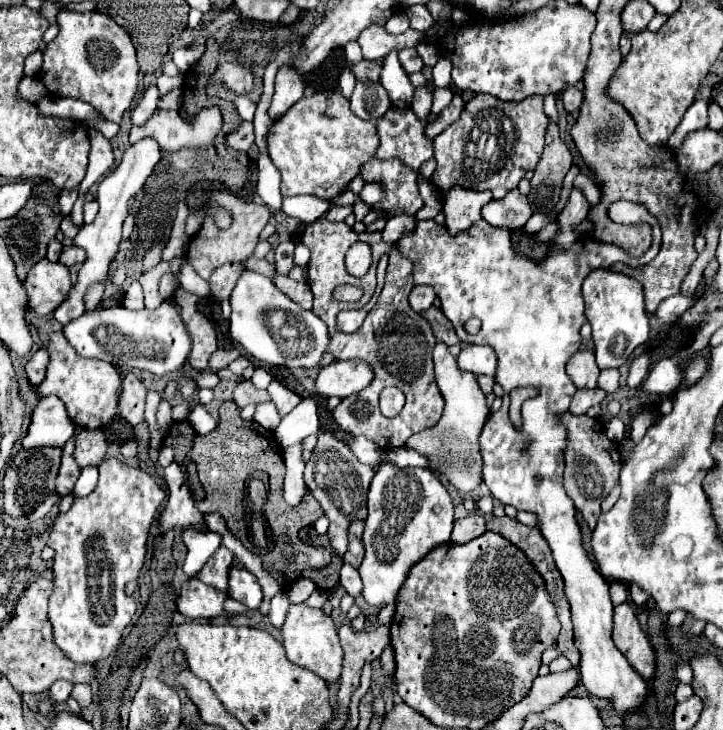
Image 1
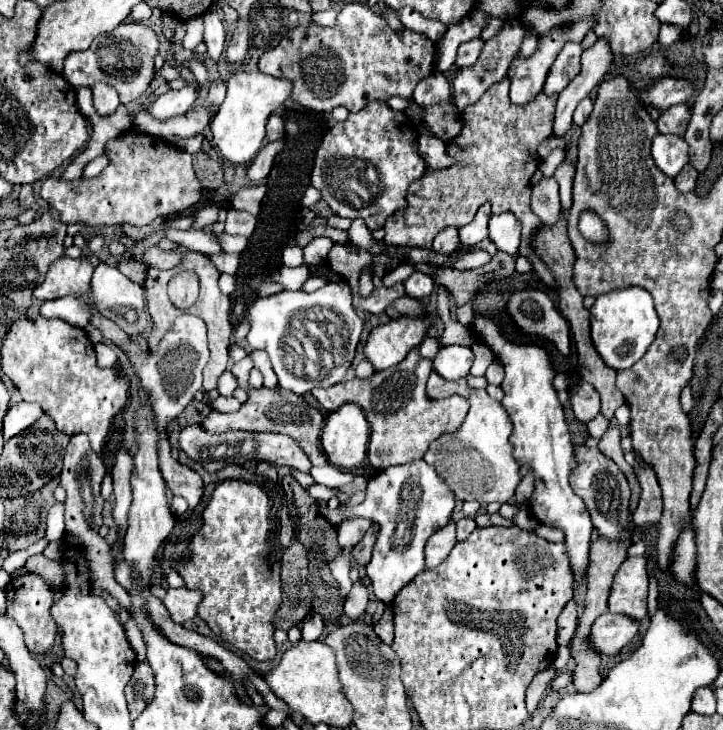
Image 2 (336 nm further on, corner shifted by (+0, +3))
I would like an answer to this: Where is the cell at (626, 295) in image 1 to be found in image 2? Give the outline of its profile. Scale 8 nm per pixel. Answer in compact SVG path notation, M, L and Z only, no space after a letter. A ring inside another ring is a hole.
M627 287L599 295L595 299L595 305L591 307L593 345L611 369L621 371L633 367L645 355L647 347L653 343L657 329L659 317L653 305L653 297L641 287Z

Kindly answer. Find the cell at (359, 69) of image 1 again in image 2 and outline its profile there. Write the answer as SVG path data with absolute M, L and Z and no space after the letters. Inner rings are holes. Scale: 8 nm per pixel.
M347 3L333 27L297 25L275 49L259 57L257 67L261 73L289 79L293 83L291 99L307 111L329 113L339 105L359 111L375 99L385 101L393 95L411 99L415 85L435 71L435 43L407 27L395 33L367 5Z

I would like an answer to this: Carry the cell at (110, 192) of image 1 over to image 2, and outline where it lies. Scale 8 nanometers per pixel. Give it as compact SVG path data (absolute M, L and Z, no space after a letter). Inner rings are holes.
M169 229L167 239L183 245L189 251L201 251L201 253L221 253L219 245L203 231L203 229Z

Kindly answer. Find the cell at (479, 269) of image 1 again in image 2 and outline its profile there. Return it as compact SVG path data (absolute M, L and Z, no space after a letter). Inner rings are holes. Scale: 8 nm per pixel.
M475 315L471 323L471 331L497 355L497 359L505 367L505 379L501 383L505 399L501 401L501 405L505 407L513 423L509 441L515 447L513 451L515 457L523 465L529 465L537 477L535 491L529 499L529 505L535 511L535 517L543 525L559 527L565 531L565 545L571 557L571 567L575 569L575 577L579 577L587 571L589 565L593 523L583 499L573 493L569 483L569 475L575 469L575 455L573 455L573 443L565 421L565 413L553 389L555 371L551 367L551 359L543 347L513 345L511 341L503 339L499 327L491 319L485 319L481 315Z

